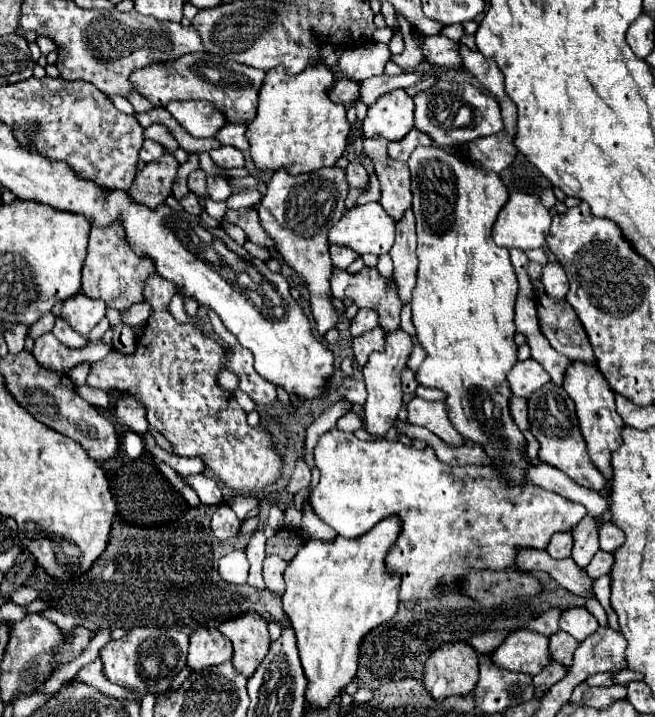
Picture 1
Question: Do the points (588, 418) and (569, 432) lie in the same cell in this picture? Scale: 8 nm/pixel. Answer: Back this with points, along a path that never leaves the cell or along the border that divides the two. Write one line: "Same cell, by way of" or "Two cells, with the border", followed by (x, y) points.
Two cells, with the border (562, 386), (575, 403), (580, 429), (587, 443), (589, 456), (609, 482)

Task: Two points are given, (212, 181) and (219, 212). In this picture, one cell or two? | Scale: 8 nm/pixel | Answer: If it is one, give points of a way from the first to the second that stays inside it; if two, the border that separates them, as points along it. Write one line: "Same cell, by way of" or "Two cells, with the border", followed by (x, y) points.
Two cells, with the border (207, 196), (211, 198), (211, 200), (214, 200), (215, 202), (226, 202)

